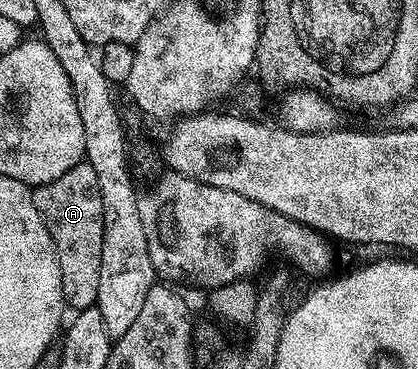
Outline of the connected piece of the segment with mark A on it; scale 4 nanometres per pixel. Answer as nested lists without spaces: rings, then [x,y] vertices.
[[[86,163],[69,167],[61,179],[34,186],[33,203],[55,244],[64,302],[75,311],[92,308],[98,299],[103,233],[102,195],[96,172]]]

